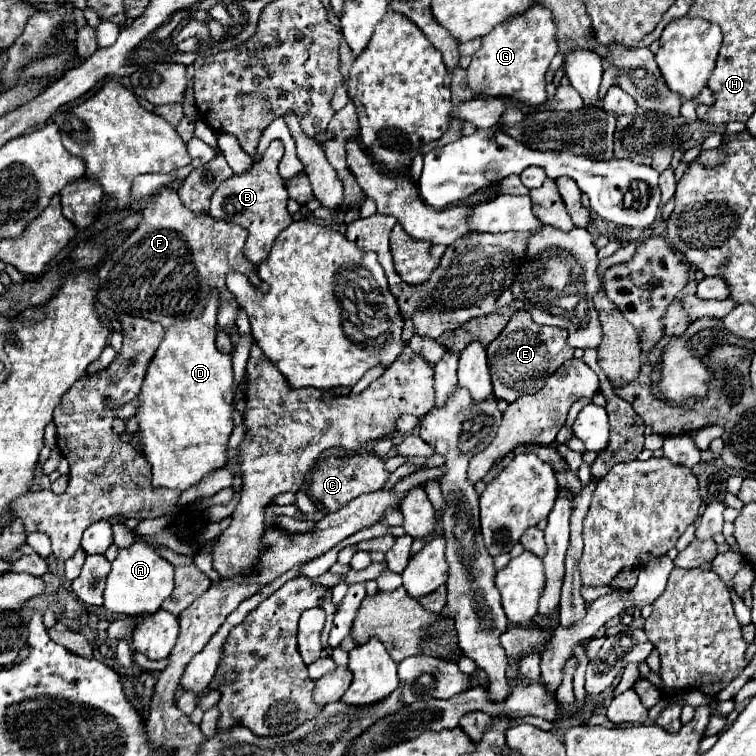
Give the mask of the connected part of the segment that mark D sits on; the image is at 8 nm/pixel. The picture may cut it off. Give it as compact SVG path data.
M212 292L204 304L204 312L198 318L172 324L156 350L156 356L150 360L144 384L136 396L138 412L138 436L146 460L152 466L152 486L176 488L184 492L186 488L198 484L208 472L222 468L226 464L226 442L234 428L232 424L232 357L220 352L214 344L216 338L216 310L218 296Z

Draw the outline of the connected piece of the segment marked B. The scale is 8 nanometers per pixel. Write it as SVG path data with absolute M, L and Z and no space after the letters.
M272 140L272 144L262 154L260 160L256 160L246 172L232 174L228 180L224 180L224 184L216 188L210 200L210 210L208 210L210 216L224 222L240 224L248 230L244 254L252 264L260 264L268 256L268 250L272 248L276 236L292 222L292 216L286 210L288 192L284 188L282 176L278 174L278 164L282 160L282 154L284 154L284 146L280 144L280 140Z

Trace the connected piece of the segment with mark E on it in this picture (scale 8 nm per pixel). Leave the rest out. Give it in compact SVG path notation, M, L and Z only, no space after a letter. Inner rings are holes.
M524 310L514 312L500 336L486 348L496 398L514 402L522 394L534 394L540 390L552 372L574 358L574 348L566 342L566 338L566 330L534 324L534 320Z

